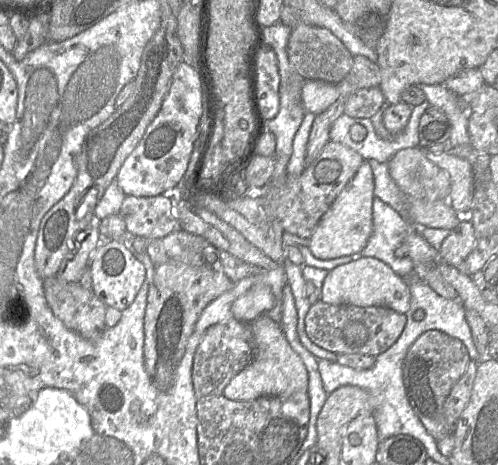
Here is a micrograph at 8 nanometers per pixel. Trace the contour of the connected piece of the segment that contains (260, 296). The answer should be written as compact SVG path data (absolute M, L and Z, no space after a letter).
M254 285L231 305L235 320L250 323L274 307L274 296L266 285Z

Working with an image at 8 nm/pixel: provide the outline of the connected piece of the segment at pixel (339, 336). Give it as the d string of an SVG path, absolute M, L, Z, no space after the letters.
M319 299L309 309L305 327L310 340L327 351L335 354L362 354L376 357L397 341L406 322L405 313L387 307L332 305Z

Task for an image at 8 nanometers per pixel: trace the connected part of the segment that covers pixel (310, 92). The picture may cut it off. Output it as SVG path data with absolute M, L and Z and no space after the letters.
M305 80L302 86L301 99L306 112L314 115L323 113L339 97L337 84L322 80Z

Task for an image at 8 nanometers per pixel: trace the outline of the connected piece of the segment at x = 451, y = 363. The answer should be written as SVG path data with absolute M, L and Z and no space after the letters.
M439 330L421 334L409 348L403 362L403 383L409 403L428 433L436 441L454 435L454 426L448 423L444 402L455 383L465 373L471 361L466 346L457 338Z

